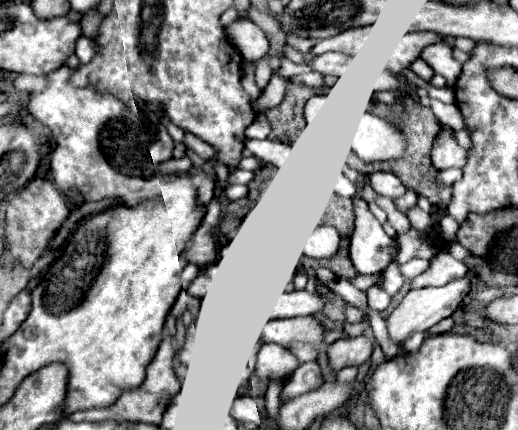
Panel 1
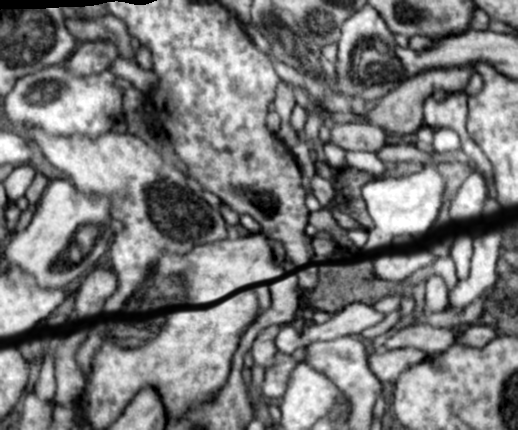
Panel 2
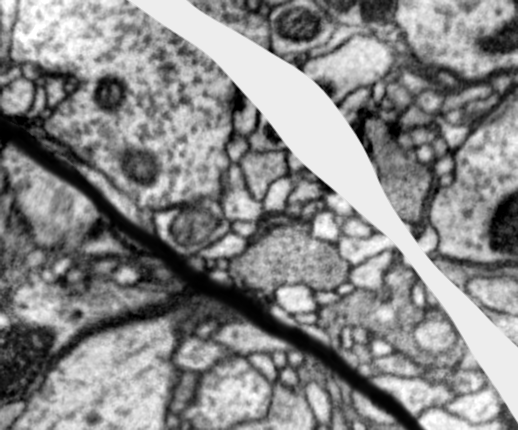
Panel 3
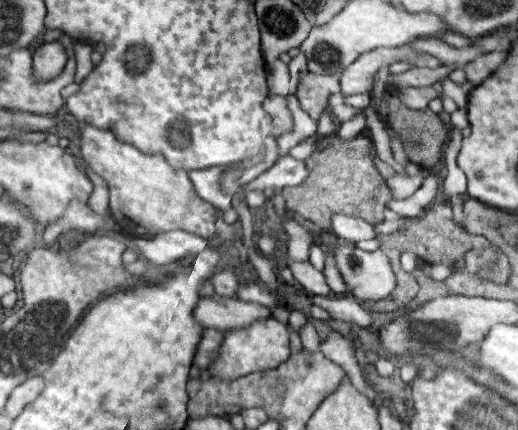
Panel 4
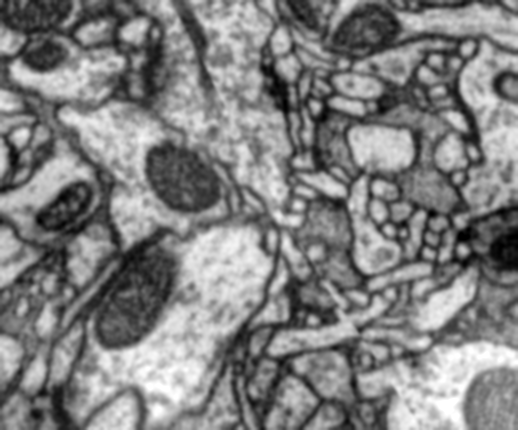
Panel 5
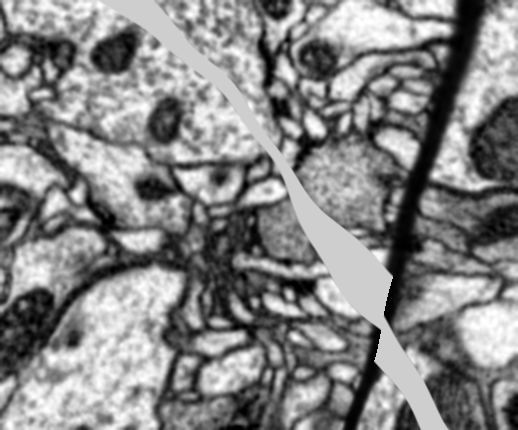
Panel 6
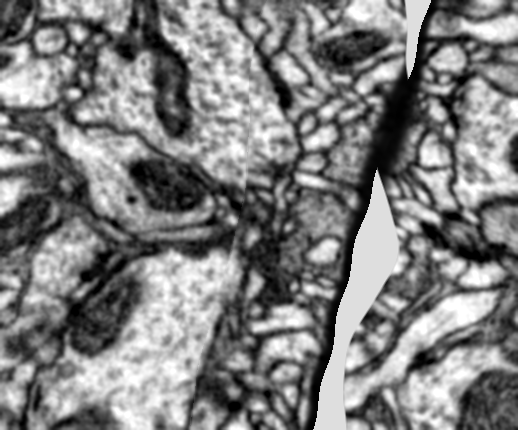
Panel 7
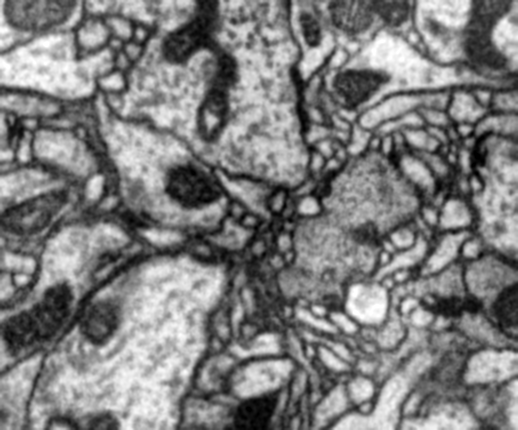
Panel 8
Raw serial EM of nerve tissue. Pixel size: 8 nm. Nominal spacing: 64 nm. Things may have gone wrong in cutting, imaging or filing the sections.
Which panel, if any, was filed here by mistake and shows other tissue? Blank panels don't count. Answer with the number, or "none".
none

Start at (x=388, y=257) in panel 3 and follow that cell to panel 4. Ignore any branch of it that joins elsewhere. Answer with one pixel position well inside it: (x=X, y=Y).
(x=411, y=208)

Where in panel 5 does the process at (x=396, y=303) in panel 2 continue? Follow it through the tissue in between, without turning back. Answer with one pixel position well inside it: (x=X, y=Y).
(x=363, y=299)

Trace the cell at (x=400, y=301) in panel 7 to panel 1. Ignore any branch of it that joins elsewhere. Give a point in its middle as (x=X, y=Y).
(x=378, y=301)

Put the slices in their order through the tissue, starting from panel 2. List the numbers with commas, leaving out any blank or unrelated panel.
2, 5, 1, 7, 8, 6, 4, 3

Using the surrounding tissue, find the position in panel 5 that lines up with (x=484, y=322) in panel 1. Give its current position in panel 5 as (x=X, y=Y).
(x=492, y=326)

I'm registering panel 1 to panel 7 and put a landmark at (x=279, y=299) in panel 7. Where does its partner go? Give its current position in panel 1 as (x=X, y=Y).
(x=210, y=260)

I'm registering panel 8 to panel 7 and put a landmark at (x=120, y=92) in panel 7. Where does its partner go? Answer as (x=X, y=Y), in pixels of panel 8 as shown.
(x=167, y=89)

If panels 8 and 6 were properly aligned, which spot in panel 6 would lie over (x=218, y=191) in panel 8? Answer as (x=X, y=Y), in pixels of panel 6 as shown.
(x=179, y=187)

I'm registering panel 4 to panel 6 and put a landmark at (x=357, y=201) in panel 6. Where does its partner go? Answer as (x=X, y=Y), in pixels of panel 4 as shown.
(x=362, y=194)

